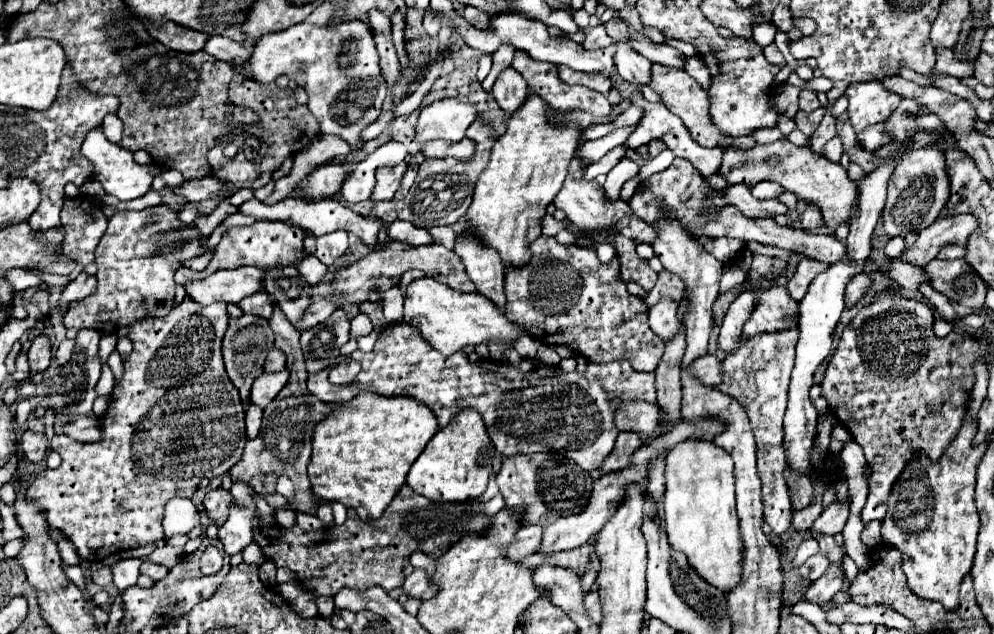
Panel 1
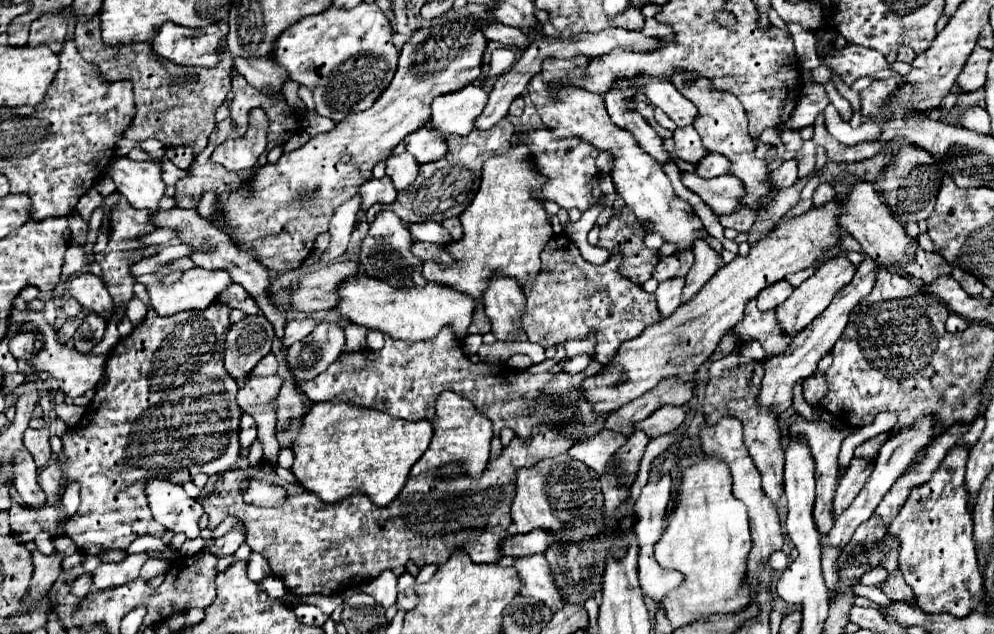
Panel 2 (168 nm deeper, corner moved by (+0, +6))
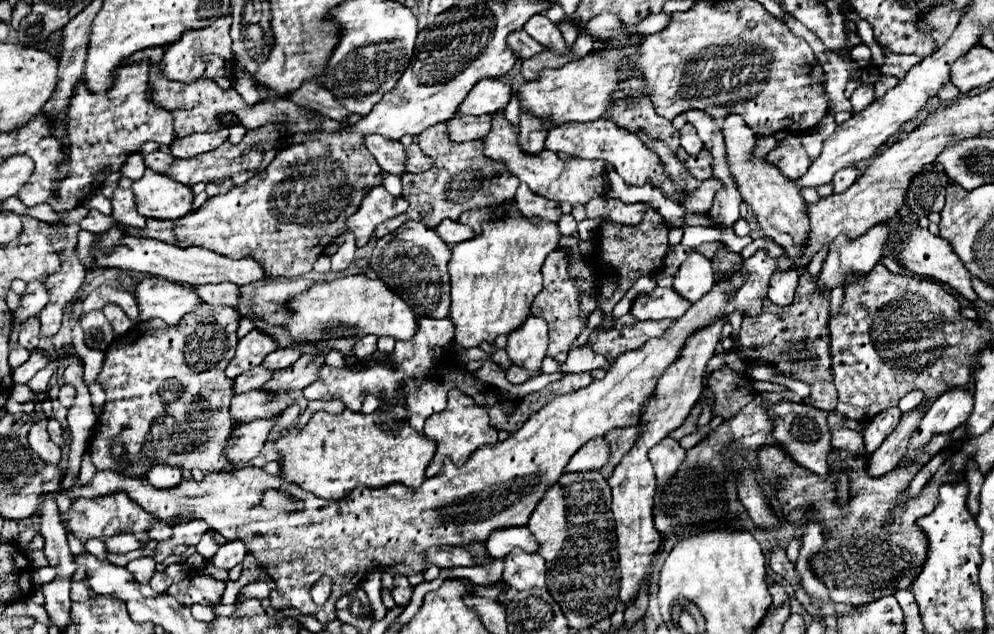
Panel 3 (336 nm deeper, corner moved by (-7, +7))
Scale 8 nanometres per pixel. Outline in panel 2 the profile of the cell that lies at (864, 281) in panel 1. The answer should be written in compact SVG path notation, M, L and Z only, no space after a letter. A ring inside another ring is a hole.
M870 257L864 259L864 263L856 269L856 275L852 279L850 285L846 285L828 305L828 309L816 317L816 321L812 321L812 325L808 325L808 329L802 329L790 343L788 351L784 355L778 357L770 357L764 365L764 379L762 379L762 389L760 389L760 397L758 397L758 405L772 409L774 415L782 415L786 409L790 409L792 405L792 389L796 385L796 381L806 379L808 375L812 375L818 367L818 361L834 347L836 339L844 333L844 327L848 323L848 315L854 309L854 305L866 297L872 291L872 285L876 281L876 261L872 261Z

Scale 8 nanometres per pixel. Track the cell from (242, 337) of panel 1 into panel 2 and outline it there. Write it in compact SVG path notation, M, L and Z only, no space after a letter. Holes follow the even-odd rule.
M248 315L232 325L226 337L224 367L236 381L246 381L256 363L270 353L274 329L264 315Z

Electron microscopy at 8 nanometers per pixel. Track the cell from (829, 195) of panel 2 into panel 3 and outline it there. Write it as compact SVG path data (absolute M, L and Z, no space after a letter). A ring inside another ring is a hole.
M851 166L851 168L843 168L841 172L837 172L835 176L833 176L833 192L835 194L841 194L841 192L845 192L855 180L857 180L857 168L855 166Z

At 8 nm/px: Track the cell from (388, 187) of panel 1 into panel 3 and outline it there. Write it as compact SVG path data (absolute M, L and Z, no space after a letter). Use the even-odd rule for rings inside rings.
M383 186L371 188L359 206L359 210L347 220L347 228L355 234L357 246L365 246L375 230L387 218L393 218L407 210L407 200L403 196L391 196Z

